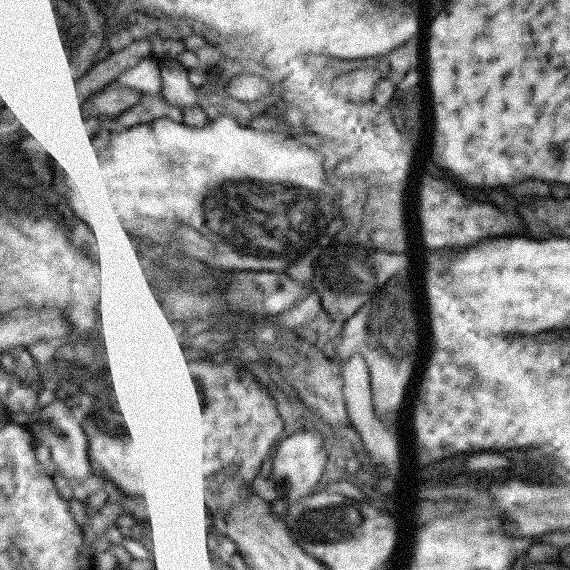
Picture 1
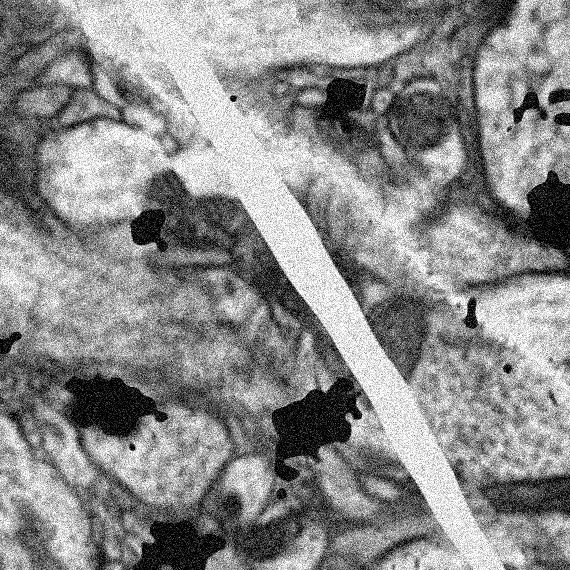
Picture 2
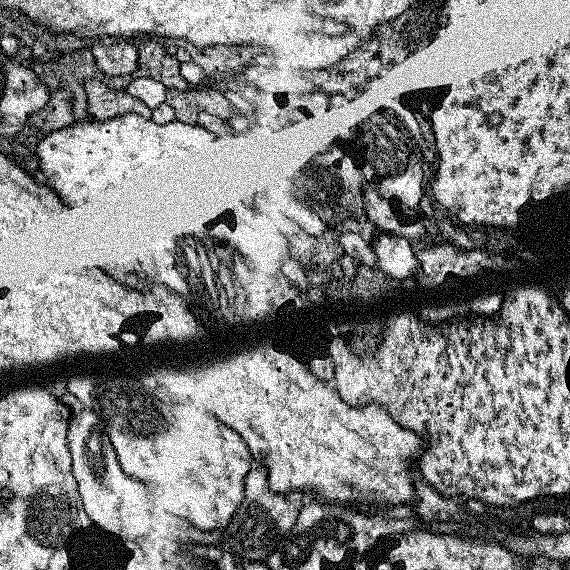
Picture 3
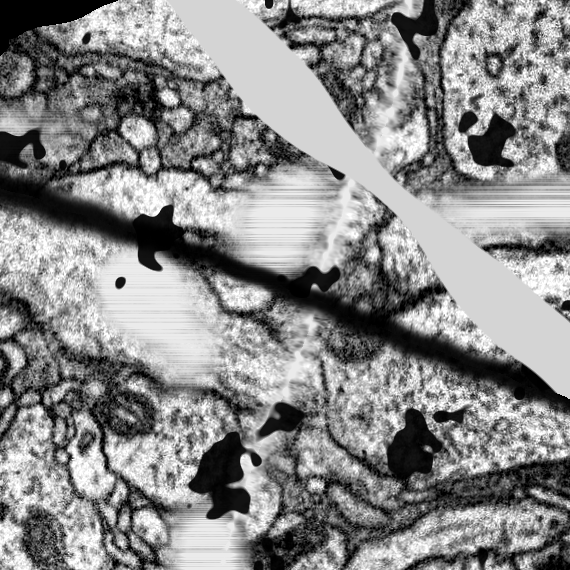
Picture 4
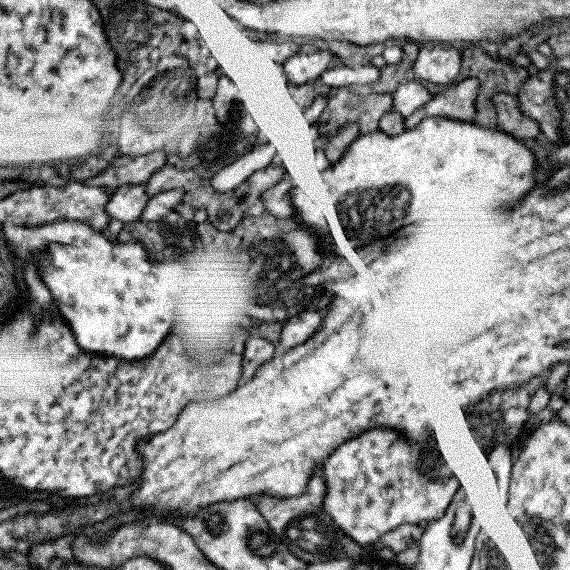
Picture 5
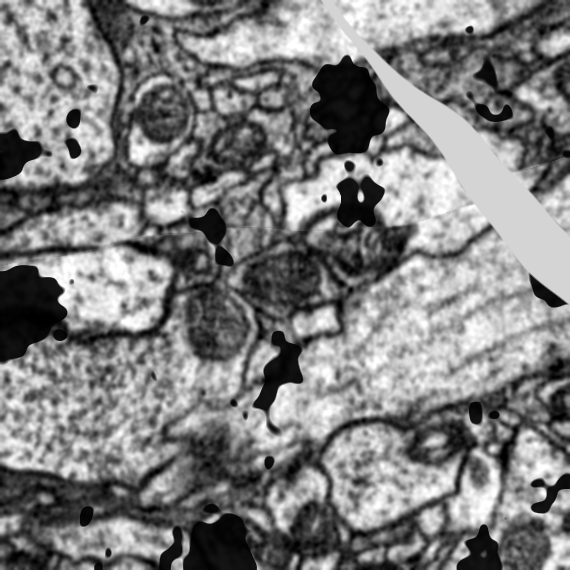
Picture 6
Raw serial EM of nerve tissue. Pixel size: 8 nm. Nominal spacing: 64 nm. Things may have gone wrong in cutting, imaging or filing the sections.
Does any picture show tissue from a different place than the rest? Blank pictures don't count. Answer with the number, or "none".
none

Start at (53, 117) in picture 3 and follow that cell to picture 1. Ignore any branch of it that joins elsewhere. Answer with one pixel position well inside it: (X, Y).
(114, 100)

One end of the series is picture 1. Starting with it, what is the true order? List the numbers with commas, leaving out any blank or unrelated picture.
1, 2, 4, 6, 3, 5

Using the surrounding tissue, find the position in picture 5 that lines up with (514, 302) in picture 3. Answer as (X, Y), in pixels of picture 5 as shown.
(62, 346)

